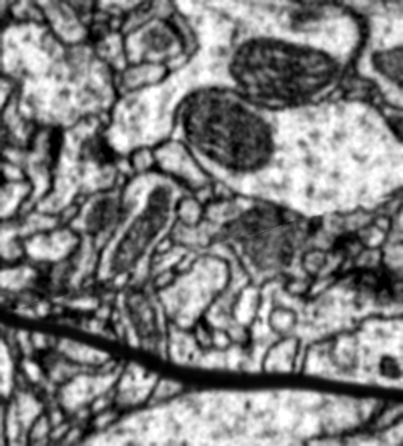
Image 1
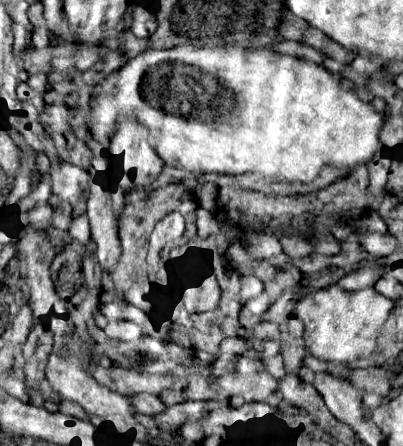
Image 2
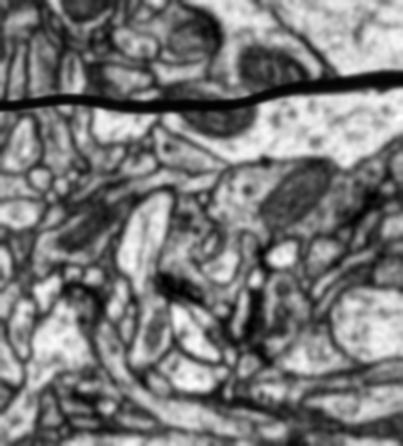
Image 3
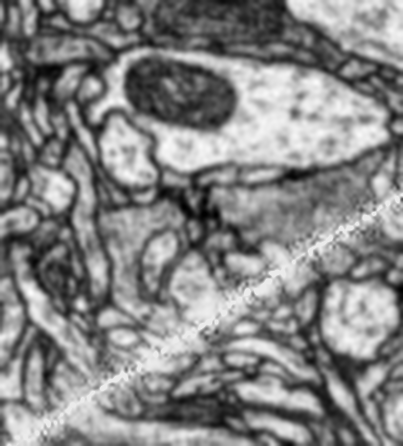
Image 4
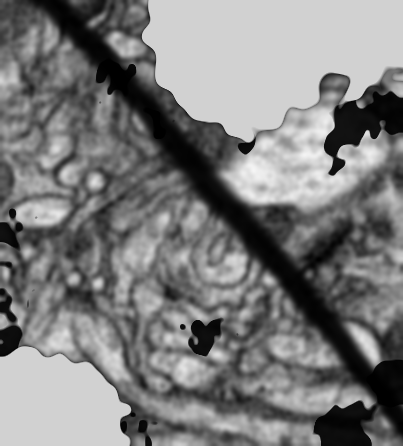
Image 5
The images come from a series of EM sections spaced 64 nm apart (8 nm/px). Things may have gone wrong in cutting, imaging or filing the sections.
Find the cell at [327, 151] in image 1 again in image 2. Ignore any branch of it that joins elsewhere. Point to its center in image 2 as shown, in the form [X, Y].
[222, 110]

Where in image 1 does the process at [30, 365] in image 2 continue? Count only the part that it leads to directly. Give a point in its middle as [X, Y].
[39, 434]

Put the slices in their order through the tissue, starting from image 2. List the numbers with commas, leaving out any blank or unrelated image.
2, 4, 5, 3, 1

